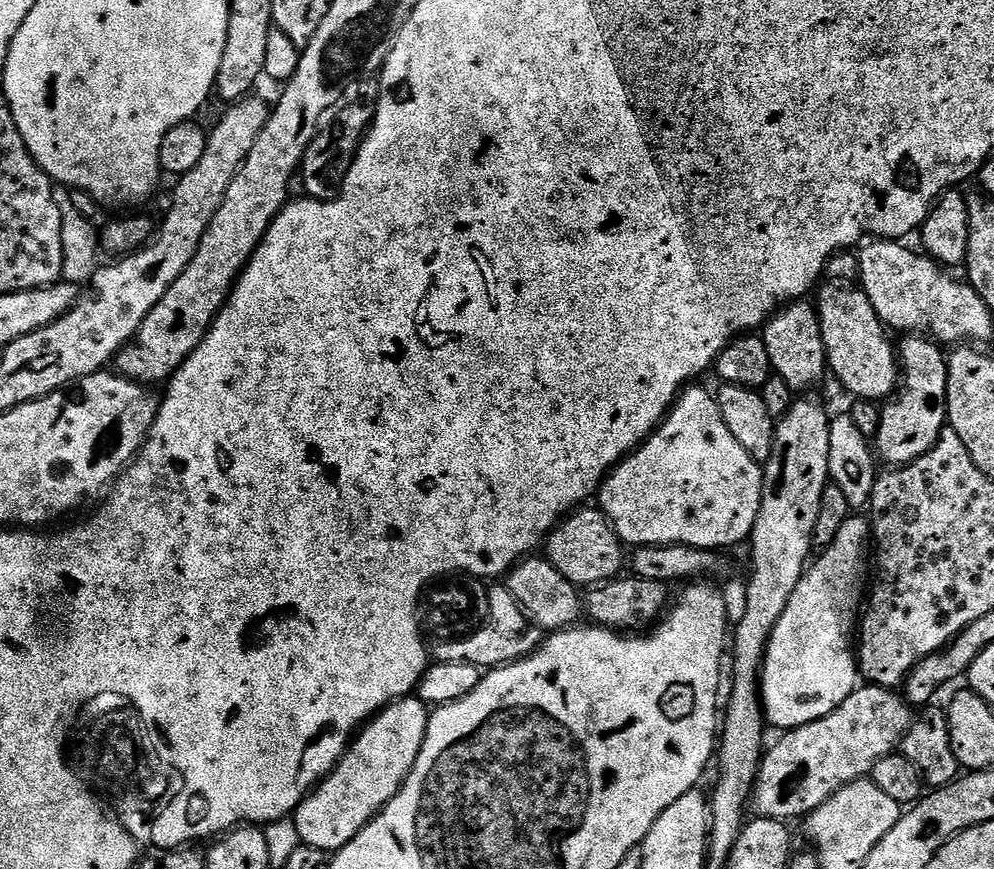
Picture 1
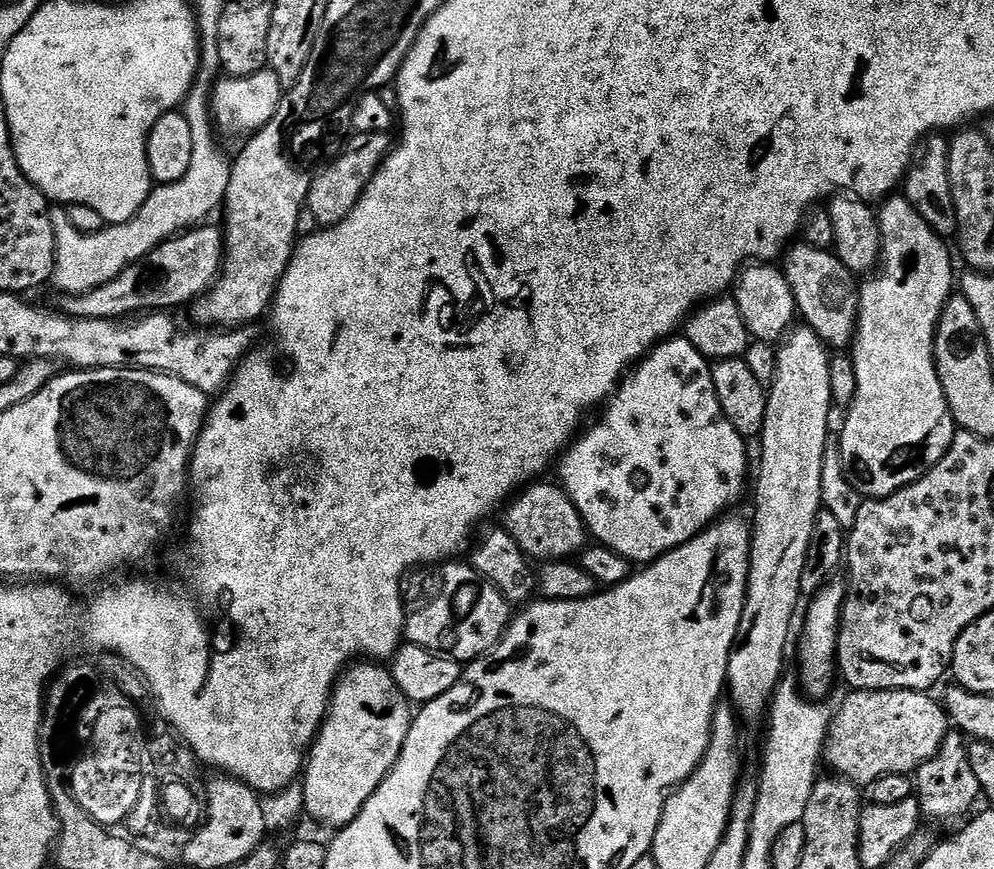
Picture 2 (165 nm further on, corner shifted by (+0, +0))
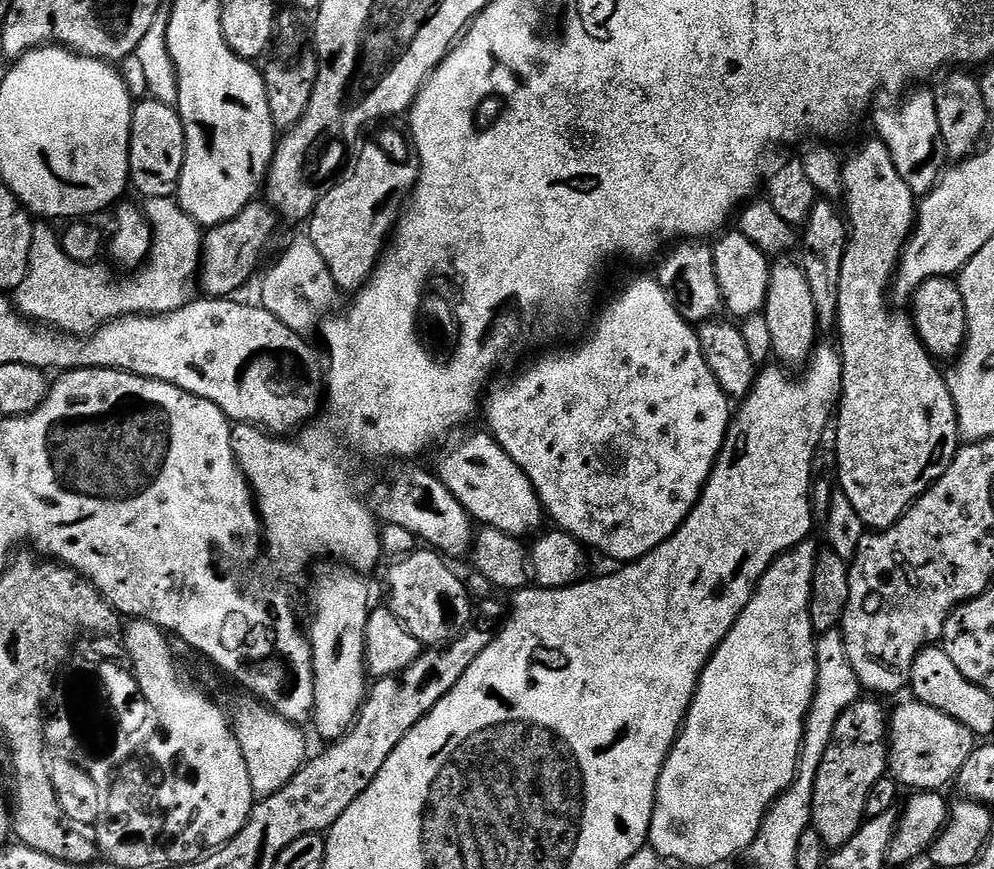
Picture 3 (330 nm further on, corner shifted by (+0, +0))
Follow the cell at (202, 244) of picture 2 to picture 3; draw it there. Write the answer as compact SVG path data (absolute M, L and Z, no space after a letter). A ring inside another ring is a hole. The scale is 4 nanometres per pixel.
M253 202L246 205L237 216L230 218L230 222L222 222L204 232L204 255L198 284L199 287L204 287L205 297L235 297L236 291L256 271L261 271L260 263L263 262L264 255L276 236L276 220L278 221L278 213L271 204Z

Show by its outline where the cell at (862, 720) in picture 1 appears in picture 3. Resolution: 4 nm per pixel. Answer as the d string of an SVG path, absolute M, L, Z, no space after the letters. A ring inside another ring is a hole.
M908 698L905 704L900 704L896 709L891 709L890 712L890 743L888 746L888 767L890 769L891 779L895 780L897 785L908 787L908 790L915 790L917 792L935 792L937 790L944 790L948 783L955 781L960 775L962 766L966 766L966 762L970 758L970 754L978 746L977 737L972 735L970 730L966 730L966 726L962 726L954 718L950 718L950 714L942 714L942 710L934 710L934 706L926 706L921 700L915 698Z

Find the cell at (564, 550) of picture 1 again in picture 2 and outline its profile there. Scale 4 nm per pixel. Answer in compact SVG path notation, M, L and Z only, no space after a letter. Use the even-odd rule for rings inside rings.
M544 482L529 483L503 509L503 527L507 528L514 542L518 542L524 555L533 561L568 560L584 551L590 540L588 529L585 528L584 520L578 514L574 502L564 493L559 483L540 483Z

